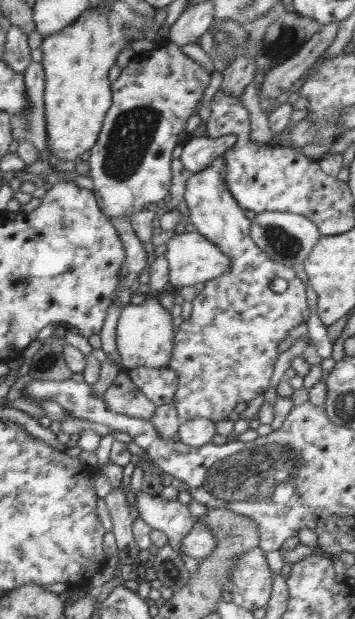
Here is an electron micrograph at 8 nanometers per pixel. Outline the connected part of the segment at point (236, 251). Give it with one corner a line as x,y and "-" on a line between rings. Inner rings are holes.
224,154
218,156
209,168
196,172
185,184
184,202
189,207
189,222
197,228
209,242
218,246
225,256
230,256
230,271
205,281
205,287
197,292
192,300
192,313
189,319
175,329
175,352
167,367
178,376
178,387
173,400
181,420
197,417
213,421
234,418
233,409
241,402
251,402
253,398
267,392
273,367
279,356
278,348
289,335
289,330
309,320
307,285
303,283
294,267
271,260
256,244
250,235
251,220
239,207
224,181
-
284,278
288,287
283,293
271,291
271,282

